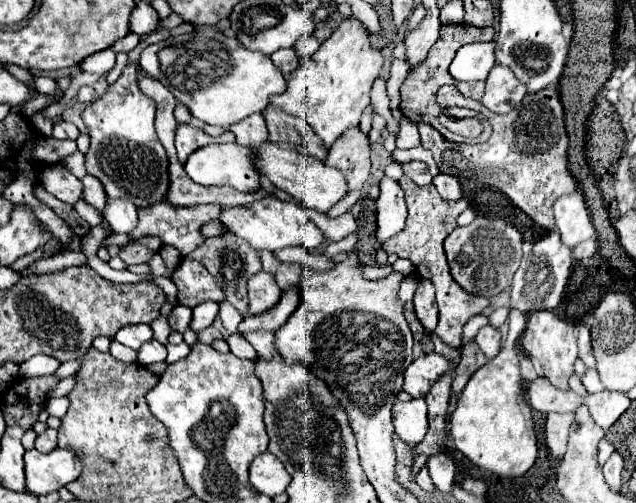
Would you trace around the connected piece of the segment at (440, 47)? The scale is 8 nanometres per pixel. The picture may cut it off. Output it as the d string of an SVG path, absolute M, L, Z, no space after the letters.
M446 24L446 26L442 26L442 28L440 28L440 38L438 38L438 42L432 46L432 50L430 50L428 58L424 60L424 64L422 64L420 68L412 70L412 72L406 76L406 80L404 80L404 84L402 84L402 88L400 88L400 92L402 92L402 102L400 102L402 114L404 114L410 122L414 122L414 124L424 122L424 124L434 126L438 132L442 132L448 140L454 140L454 142L478 142L478 140L466 140L466 138L456 136L456 134L452 134L450 130L442 128L442 126L440 126L440 116L442 116L442 114L452 116L452 118L476 116L476 118L482 118L482 124L484 124L484 136L482 136L480 140L486 140L486 138L490 136L490 124L488 124L488 120L486 120L480 112L476 112L476 110L442 110L442 108L436 104L436 92L438 92L440 86L444 86L444 84L454 84L454 86L458 86L458 90L460 90L462 96L472 98L472 100L482 100L484 82L458 82L458 80L454 80L454 78L450 76L448 66L450 66L450 62L454 60L456 50L462 48L464 44L470 44L470 42L490 42L490 40L494 40L494 28L474 28L474 26L466 26L466 24Z

